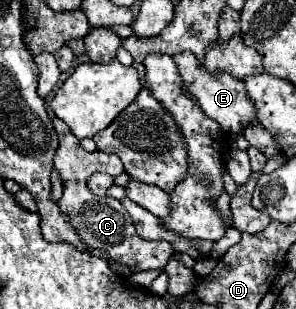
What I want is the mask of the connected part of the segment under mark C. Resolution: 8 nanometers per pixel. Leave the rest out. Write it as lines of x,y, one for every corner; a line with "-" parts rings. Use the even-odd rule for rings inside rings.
53,118
53,126
55,126
57,136
59,136
59,148
55,152
55,168
61,172
61,178
63,178
63,184
65,184
65,192
63,192
63,198
59,200
59,208
61,208
63,214
69,216
71,226
75,230
79,230
77,234
81,236
81,240
85,244
89,244
91,248
101,248
101,250
109,252
113,260
133,268
135,272
163,270
169,256
173,254
171,244
165,242
165,240
147,242
147,240
139,238
137,232
135,232
133,220
127,214
127,210
121,206
121,202
117,202
115,198
109,198
109,196
95,196
85,184
87,176
91,176
95,172
123,174
121,160
115,154
105,154
105,152
99,152
99,150
85,152
79,146
79,140
71,134
69,126
63,124
59,118

